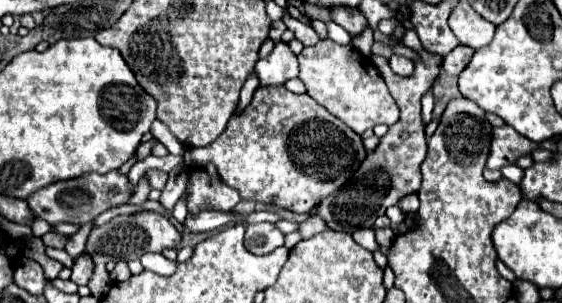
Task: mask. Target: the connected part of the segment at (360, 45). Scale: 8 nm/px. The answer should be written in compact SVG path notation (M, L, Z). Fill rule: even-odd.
M367 30L367 34L359 34L359 38L353 38L353 46L371 58L371 46L373 46L373 30Z

